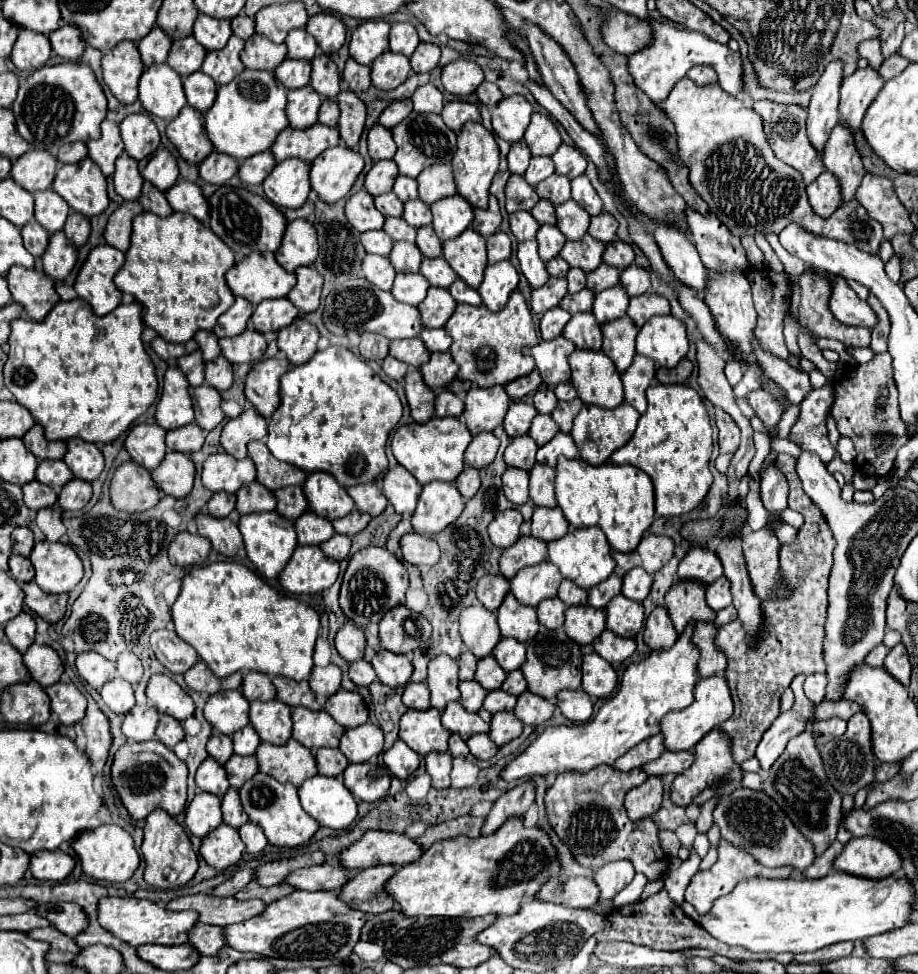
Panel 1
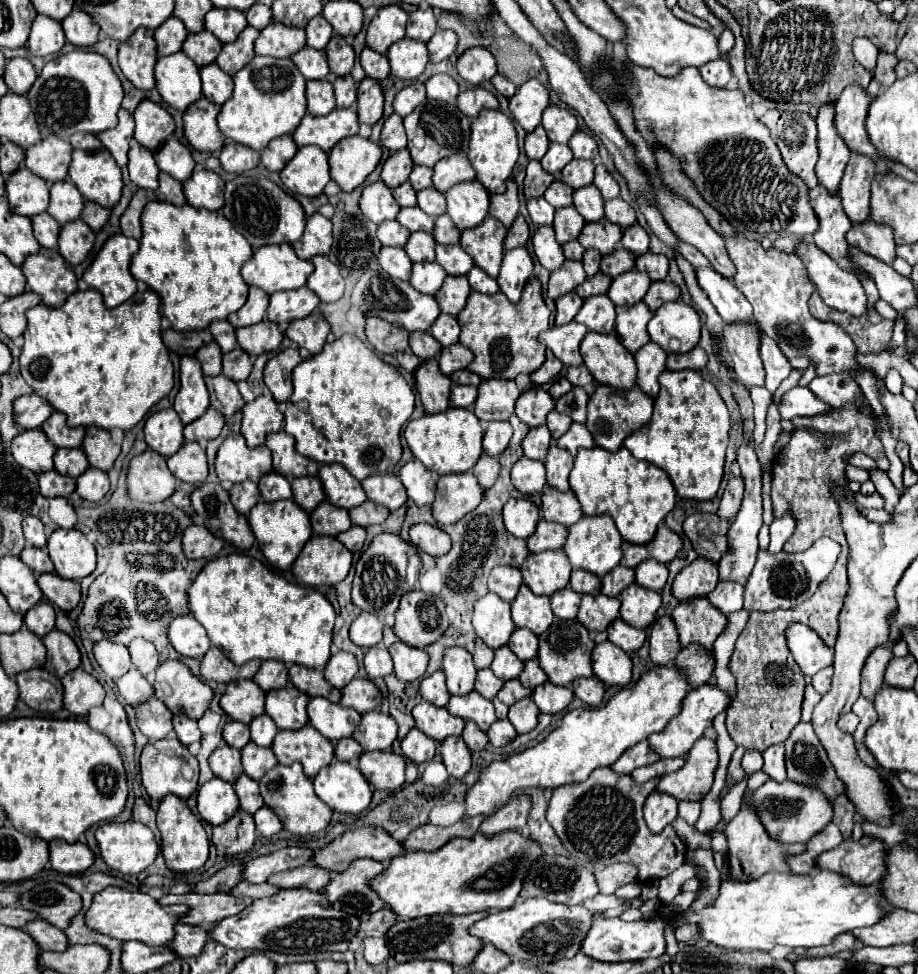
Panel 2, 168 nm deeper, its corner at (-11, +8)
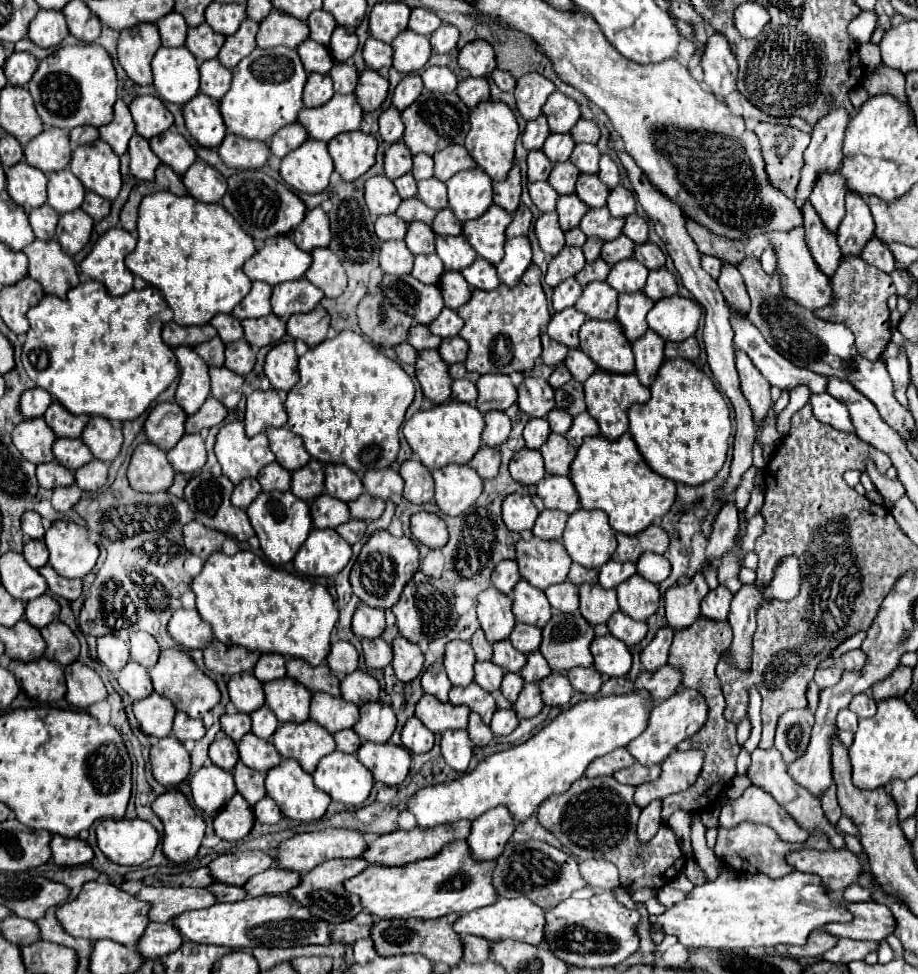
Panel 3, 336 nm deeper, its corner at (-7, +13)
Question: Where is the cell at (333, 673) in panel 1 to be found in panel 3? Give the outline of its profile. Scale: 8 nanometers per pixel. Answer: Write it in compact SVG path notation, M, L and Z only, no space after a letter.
M334 641L328 655L328 667L336 677L344 677L358 667L358 651L348 641Z

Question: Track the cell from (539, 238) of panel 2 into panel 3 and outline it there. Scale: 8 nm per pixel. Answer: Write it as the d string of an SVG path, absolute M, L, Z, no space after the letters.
M556 211L552 213L542 213L534 225L534 233L538 237L538 243L540 243L540 249L548 255L548 257L554 257L562 251L564 247L564 231L560 231L560 225L558 225L558 217L556 217Z

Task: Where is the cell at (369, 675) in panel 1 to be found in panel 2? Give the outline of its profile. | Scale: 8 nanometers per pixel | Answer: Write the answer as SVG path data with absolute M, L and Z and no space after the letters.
M372 646L366 654L364 654L364 668L368 672L368 676L374 680L378 676L388 676L392 674L392 658L388 648L384 646Z

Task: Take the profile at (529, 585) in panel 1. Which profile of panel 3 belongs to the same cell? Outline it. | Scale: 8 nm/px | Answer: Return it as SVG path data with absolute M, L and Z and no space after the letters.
M538 537L516 543L516 561L522 579L542 591L554 583L564 583L572 565L560 541L542 541Z

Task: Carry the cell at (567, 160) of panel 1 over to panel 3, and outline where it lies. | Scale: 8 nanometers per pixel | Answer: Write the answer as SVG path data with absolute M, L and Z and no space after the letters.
M580 119L572 129L570 129L570 135L576 143L596 143L600 139L600 131L598 131L598 125L594 121L586 121L586 119Z

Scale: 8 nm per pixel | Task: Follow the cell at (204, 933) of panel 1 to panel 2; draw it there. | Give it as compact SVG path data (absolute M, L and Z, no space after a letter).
M176 924L176 938L170 942L170 950L174 950L180 958L198 956L208 940L208 934L200 926L188 926L188 924Z

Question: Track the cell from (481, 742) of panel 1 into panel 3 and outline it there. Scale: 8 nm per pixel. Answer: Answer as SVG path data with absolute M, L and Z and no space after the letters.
M498 709L492 717L492 723L490 723L490 729L496 737L502 737L502 735L510 735L518 725L518 715L512 711L512 709Z

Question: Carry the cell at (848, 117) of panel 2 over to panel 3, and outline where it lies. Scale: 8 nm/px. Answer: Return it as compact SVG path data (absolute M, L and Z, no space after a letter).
M844 107L832 109L824 115L812 131L812 141L804 153L804 169L798 185L796 205L804 205L812 191L812 181L822 171L836 171L844 161L844 133L850 123L850 113Z

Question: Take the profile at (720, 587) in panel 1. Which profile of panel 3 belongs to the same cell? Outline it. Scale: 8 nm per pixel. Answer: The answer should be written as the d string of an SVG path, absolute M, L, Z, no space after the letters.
M718 585L714 591L708 591L708 595L702 601L702 615L714 621L726 621L732 601L732 591L724 585Z

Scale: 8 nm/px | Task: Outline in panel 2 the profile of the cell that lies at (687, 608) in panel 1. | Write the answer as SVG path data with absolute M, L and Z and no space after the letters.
M694 598L692 602L680 604L674 614L674 624L678 628L680 646L688 646L690 642L698 642L704 650L712 650L712 642L726 630L726 616L720 614L706 598Z

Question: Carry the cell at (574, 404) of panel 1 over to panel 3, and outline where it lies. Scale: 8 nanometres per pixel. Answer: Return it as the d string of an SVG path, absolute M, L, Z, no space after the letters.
M570 379L568 385L556 389L556 407L568 411L572 417L584 413L586 411L586 403L584 403L582 383L576 381L576 379Z

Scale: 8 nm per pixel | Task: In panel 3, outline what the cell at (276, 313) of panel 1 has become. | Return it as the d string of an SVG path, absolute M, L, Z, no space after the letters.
M306 279L286 281L274 287L272 291L272 313L280 319L288 319L294 313L312 311L324 293Z

